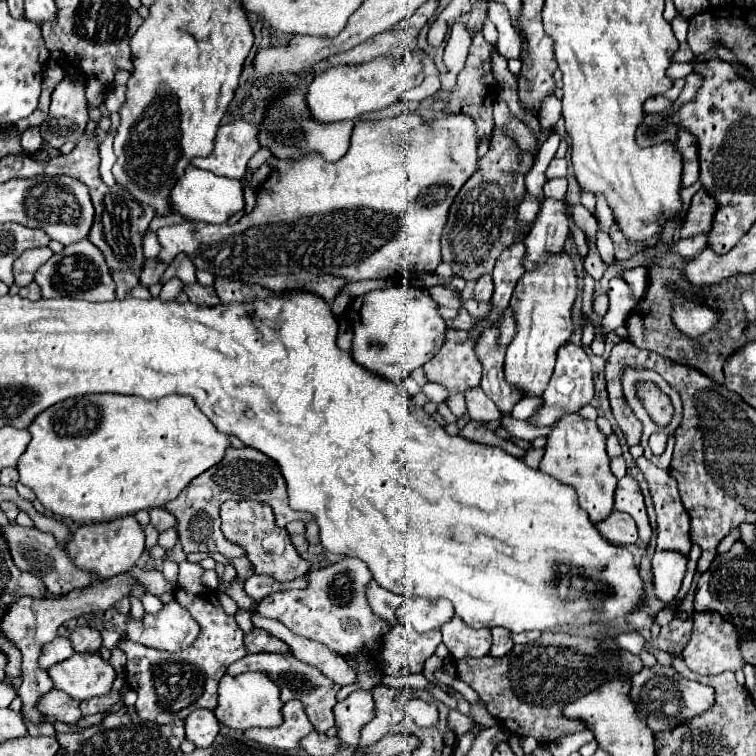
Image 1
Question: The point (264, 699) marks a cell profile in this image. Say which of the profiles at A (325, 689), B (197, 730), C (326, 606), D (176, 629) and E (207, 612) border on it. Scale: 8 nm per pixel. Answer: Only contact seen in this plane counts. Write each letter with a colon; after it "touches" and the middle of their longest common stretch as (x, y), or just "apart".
A: touches (263, 673)
B: touches (216, 717)
C: apart
D: apart
E: touches (217, 690)

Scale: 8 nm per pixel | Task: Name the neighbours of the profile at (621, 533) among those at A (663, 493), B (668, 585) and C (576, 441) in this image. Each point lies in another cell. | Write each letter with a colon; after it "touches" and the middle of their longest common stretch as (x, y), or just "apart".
A: apart
B: apart
C: touches (607, 518)

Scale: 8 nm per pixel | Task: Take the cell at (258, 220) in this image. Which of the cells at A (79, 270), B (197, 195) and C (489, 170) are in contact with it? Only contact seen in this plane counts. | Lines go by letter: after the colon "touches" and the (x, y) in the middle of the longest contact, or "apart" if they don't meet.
A: apart
B: touches (205, 222)
C: touches (449, 208)

